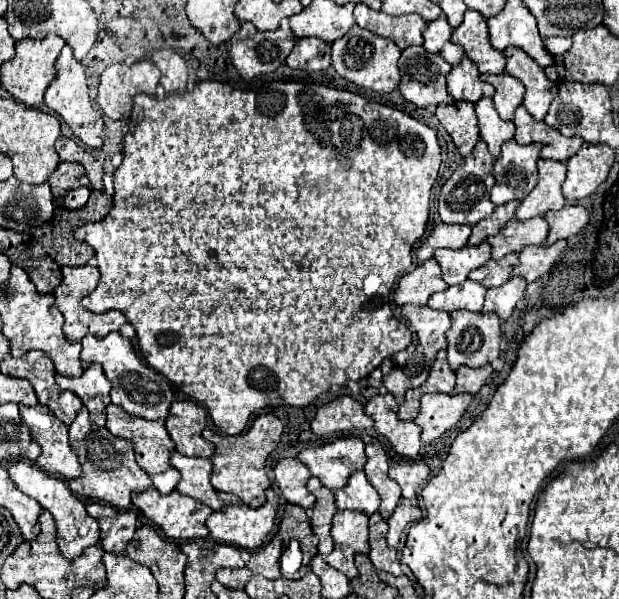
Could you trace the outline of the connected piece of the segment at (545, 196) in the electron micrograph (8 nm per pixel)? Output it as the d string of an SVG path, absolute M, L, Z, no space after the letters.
M538 160L538 184L522 200L516 210L518 220L528 220L534 216L544 216L548 210L560 210L566 206L562 196L562 182L566 178L566 166L556 160Z

